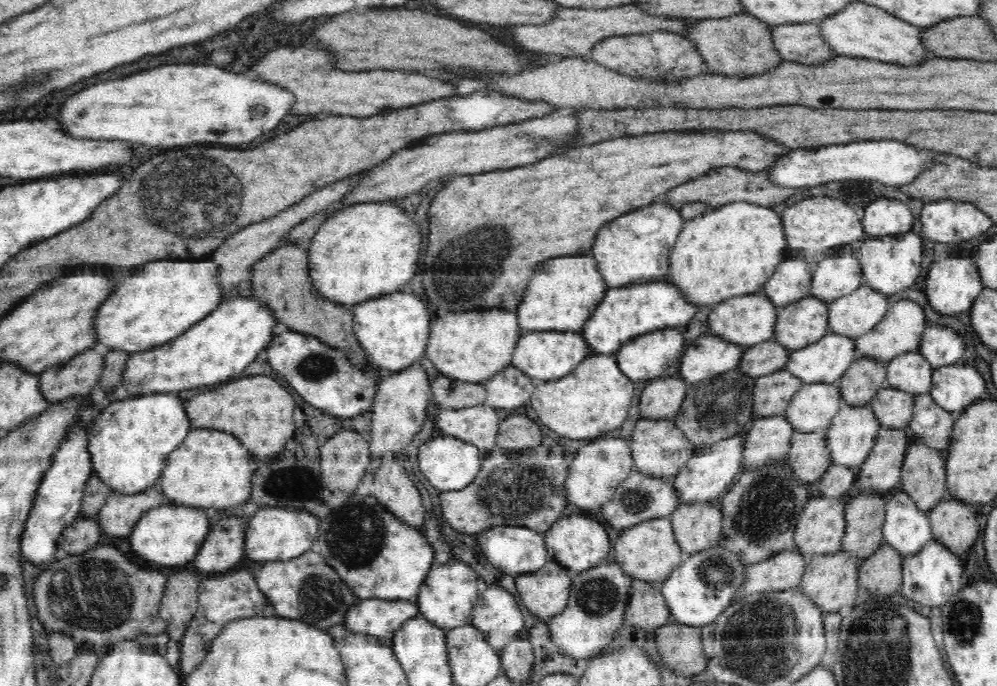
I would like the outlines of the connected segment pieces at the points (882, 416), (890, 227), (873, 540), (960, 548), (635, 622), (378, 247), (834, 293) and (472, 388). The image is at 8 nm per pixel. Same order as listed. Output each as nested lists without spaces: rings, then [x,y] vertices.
[[[884,386],[869,404],[880,426],[907,430],[914,413],[915,397],[910,393]]]
[[[875,200],[864,208],[861,219],[865,232],[872,237],[904,235],[912,230],[914,217],[910,208],[898,200]]]
[[[876,493],[851,496],[845,504],[846,530],[842,538],[842,552],[860,563],[883,545],[883,526],[887,498]]]
[[[946,497],[928,511],[933,540],[957,557],[974,546],[980,528],[977,507]]]
[[[633,579],[624,614],[624,625],[651,631],[670,622],[670,609],[666,605],[660,585]]]
[[[396,202],[356,203],[334,211],[316,230],[308,244],[311,281],[323,298],[351,308],[374,296],[390,294],[408,284],[416,274],[418,254],[422,246],[422,230]]]
[[[844,250],[842,256],[816,261],[810,297],[829,303],[863,286],[860,261],[853,251]]]
[[[440,375],[431,382],[433,400],[438,403],[438,409],[472,408],[475,405],[485,405],[487,397],[483,384],[464,382]]]

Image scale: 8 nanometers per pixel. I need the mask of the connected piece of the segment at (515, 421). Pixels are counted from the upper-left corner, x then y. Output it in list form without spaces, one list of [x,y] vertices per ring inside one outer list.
[[[526,415],[510,416],[500,421],[496,442],[498,449],[522,450],[538,446],[542,434],[538,425]]]

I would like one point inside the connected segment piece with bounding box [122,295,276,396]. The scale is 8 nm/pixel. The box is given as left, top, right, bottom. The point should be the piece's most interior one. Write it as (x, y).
(220, 346)

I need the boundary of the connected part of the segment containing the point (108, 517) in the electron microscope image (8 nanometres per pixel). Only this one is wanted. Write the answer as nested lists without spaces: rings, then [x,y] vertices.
[[[158,486],[147,488],[138,494],[112,492],[96,519],[105,537],[127,537],[145,512],[166,502],[166,495]]]

